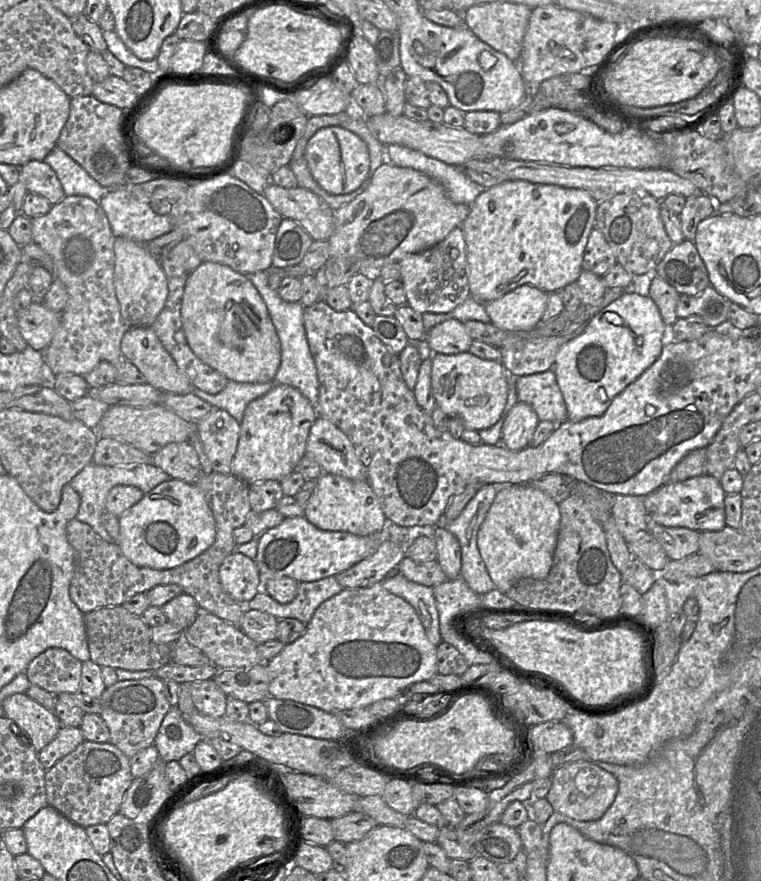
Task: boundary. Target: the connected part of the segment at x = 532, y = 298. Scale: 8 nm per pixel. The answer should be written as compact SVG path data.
M524 284L501 298L485 303L484 308L491 323L499 329L530 332L541 323L549 294Z

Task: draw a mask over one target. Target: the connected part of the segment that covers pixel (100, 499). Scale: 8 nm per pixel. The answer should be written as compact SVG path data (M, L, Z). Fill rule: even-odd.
M91 461L69 482L69 485L72 486L81 498L75 518L90 525L106 542L114 542L102 523L102 514L105 511L106 498L109 491L116 485L129 485L140 489L146 494L158 484L169 479L171 477L167 473L151 462L132 466L99 466Z

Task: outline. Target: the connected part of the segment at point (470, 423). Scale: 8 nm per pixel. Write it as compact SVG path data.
M434 353L431 357L431 388L439 407L449 417L462 420L465 429L480 430L490 428L501 417L506 405L509 374L501 362L481 359L474 354Z

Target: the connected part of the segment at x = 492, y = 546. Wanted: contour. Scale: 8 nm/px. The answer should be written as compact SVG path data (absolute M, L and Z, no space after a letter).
M528 484L507 485L497 492L478 531L477 546L489 576L503 594L519 580L545 579L553 565L554 552L560 530L560 508L547 493Z

